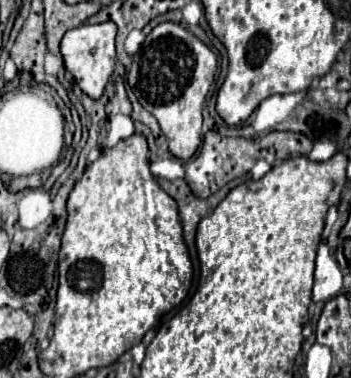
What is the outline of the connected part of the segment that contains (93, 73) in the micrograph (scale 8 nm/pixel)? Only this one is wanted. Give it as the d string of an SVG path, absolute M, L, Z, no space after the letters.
M113 22L103 24L83 24L73 30L67 30L67 34L61 40L61 56L65 68L73 74L77 86L89 96L89 98L101 98L105 84L109 82L113 68L115 68L115 34L117 26Z

